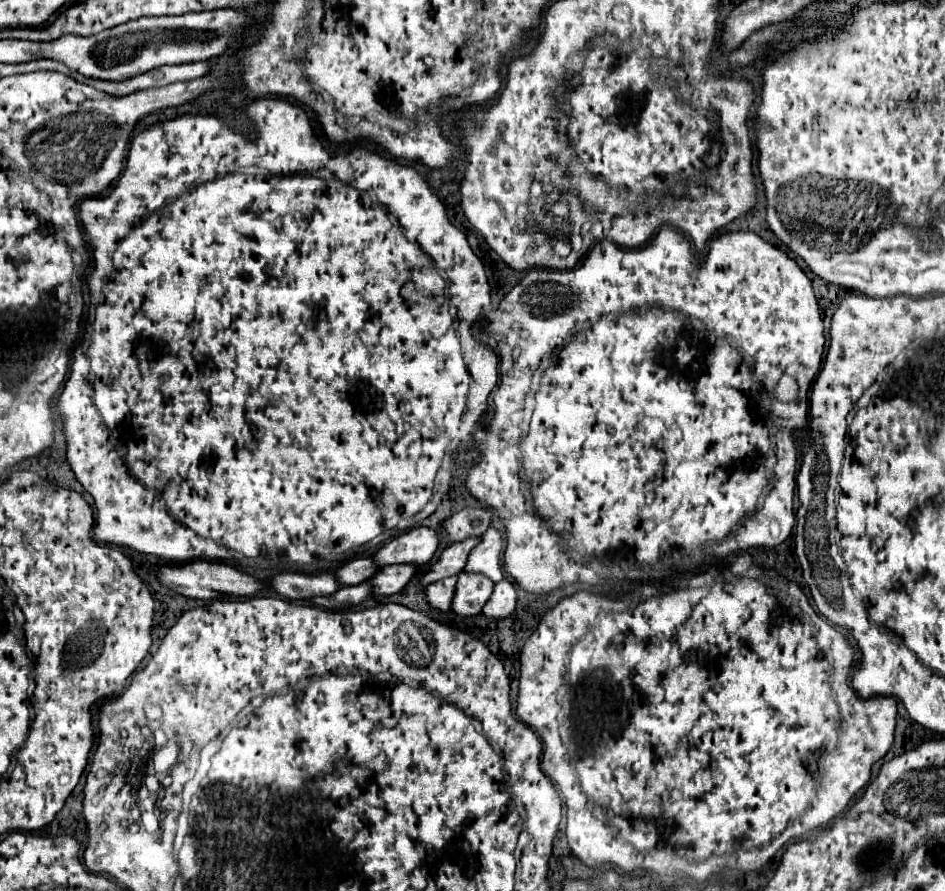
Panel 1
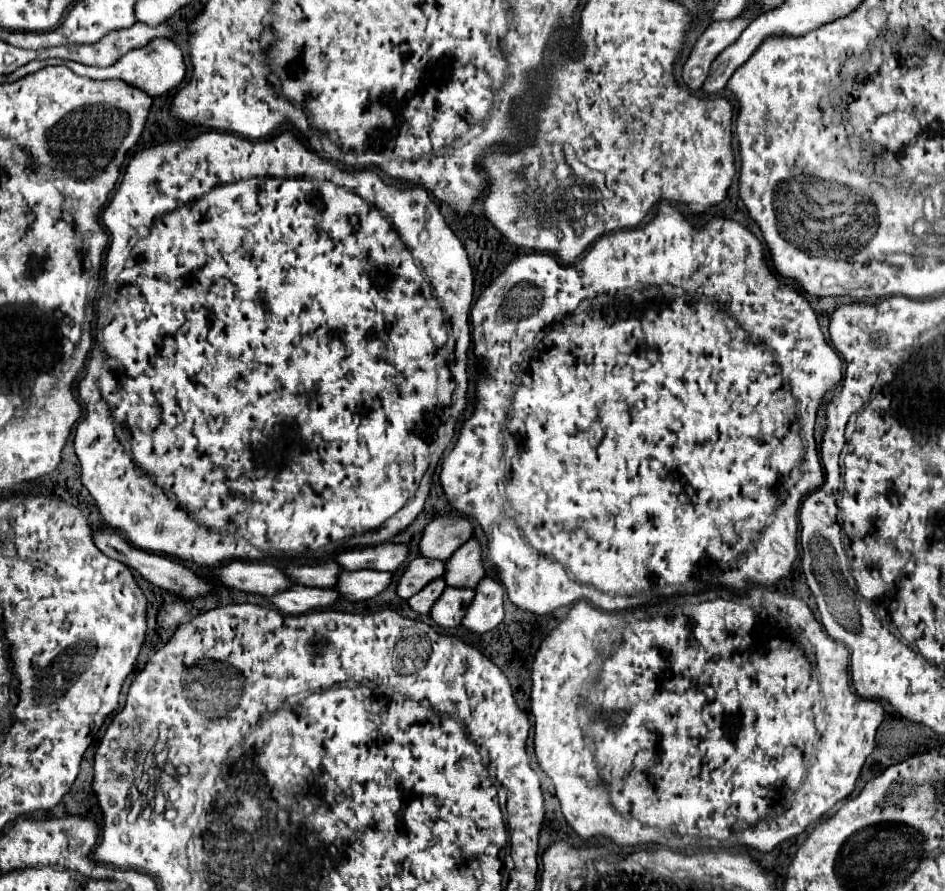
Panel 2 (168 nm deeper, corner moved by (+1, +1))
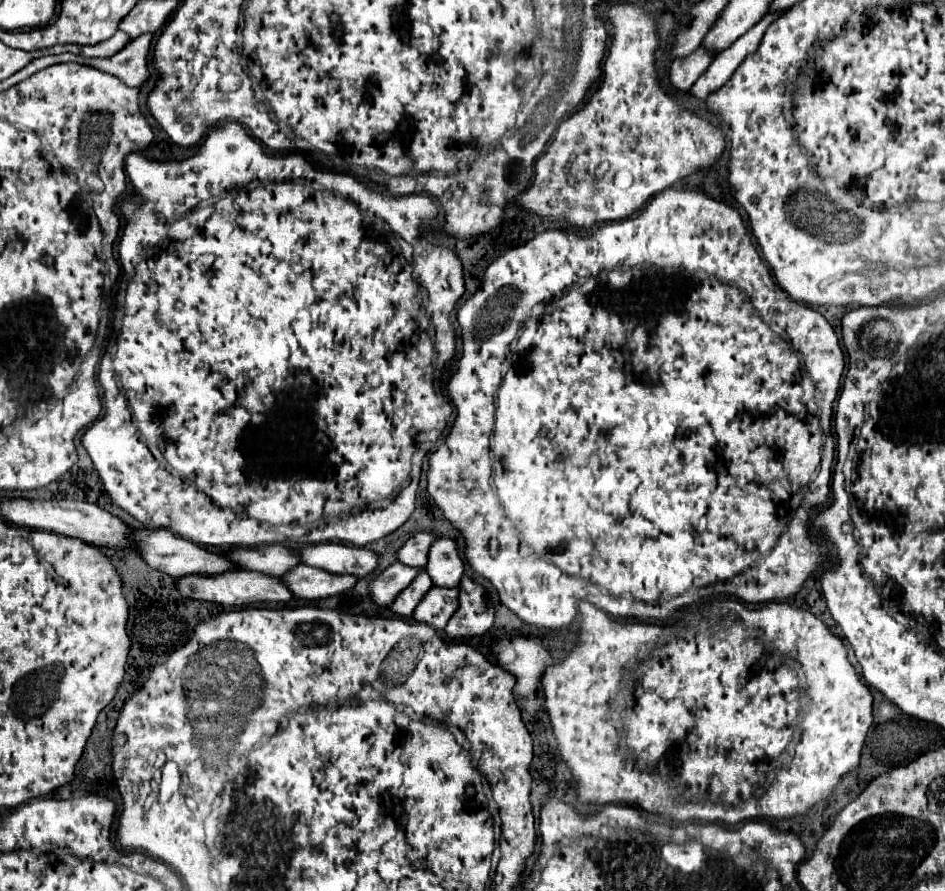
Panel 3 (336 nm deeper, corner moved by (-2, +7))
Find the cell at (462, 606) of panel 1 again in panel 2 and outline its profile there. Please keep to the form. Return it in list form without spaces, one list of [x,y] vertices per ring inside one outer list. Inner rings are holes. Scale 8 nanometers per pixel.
[[[445,588],[439,600],[433,604],[429,618],[441,628],[457,628],[473,596],[475,590],[469,588]]]

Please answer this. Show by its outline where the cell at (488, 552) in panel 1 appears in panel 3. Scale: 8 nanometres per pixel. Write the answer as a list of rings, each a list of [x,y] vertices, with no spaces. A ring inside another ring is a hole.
[[[438,538],[428,554],[426,572],[430,574],[434,586],[454,588],[460,584],[464,574],[464,560],[458,554],[458,546],[450,538]]]

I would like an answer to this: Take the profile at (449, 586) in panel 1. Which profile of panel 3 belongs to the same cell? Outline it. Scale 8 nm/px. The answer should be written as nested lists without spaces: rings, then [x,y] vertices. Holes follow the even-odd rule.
[[[424,572],[424,574],[418,574],[412,582],[412,586],[408,586],[388,608],[396,614],[396,616],[404,616],[404,618],[410,618],[414,614],[414,608],[418,606],[418,602],[426,596],[426,590],[432,588],[432,580],[430,576]]]

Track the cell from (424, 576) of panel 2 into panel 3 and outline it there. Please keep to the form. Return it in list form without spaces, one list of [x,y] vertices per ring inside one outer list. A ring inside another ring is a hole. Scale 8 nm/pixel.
[[[392,564],[388,566],[372,584],[370,584],[370,594],[378,606],[388,606],[396,600],[396,596],[412,584],[416,574],[424,572],[424,568],[412,568],[404,564]]]

